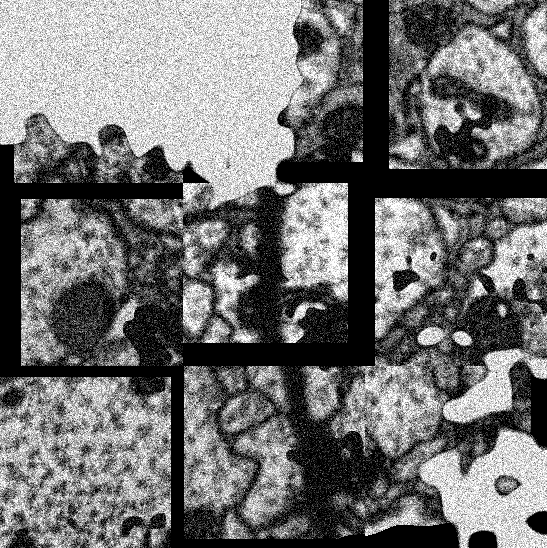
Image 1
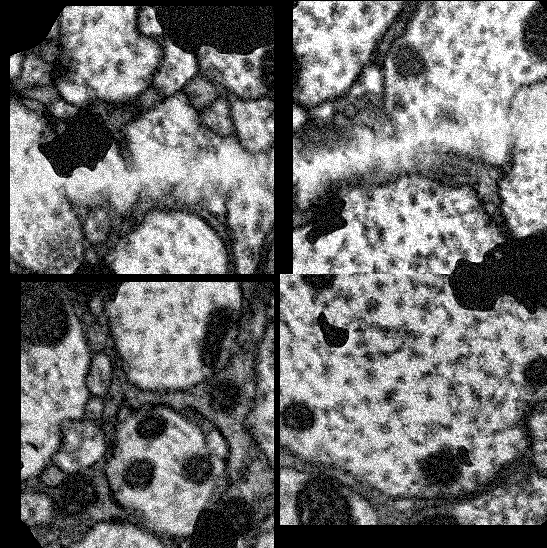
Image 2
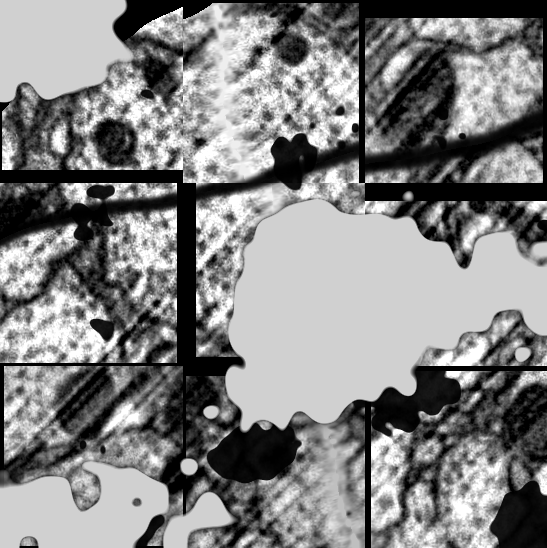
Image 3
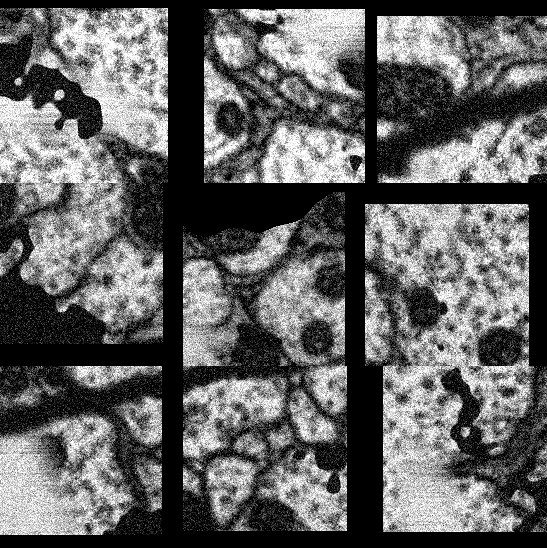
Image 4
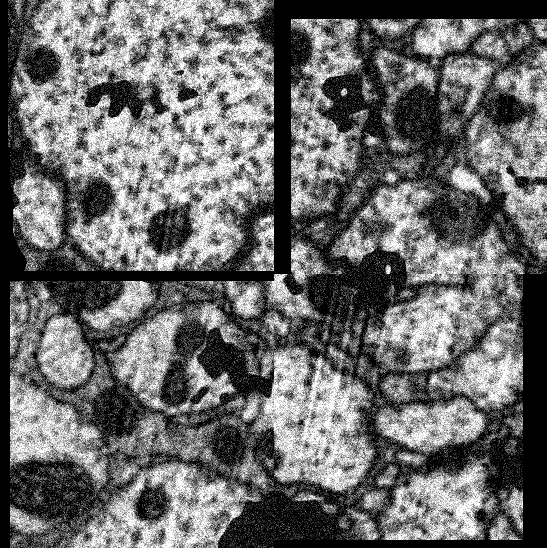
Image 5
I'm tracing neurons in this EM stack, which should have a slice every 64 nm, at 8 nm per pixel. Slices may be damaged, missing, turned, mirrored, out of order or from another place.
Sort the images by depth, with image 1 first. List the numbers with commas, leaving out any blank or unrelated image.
1, 3, 5, 4, 2

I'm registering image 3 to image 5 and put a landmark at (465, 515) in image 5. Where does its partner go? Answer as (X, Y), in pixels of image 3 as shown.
(294, 517)

